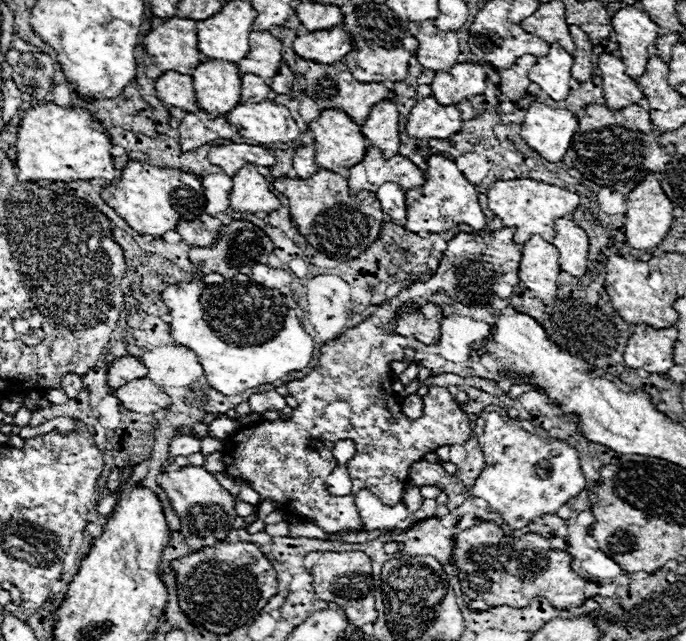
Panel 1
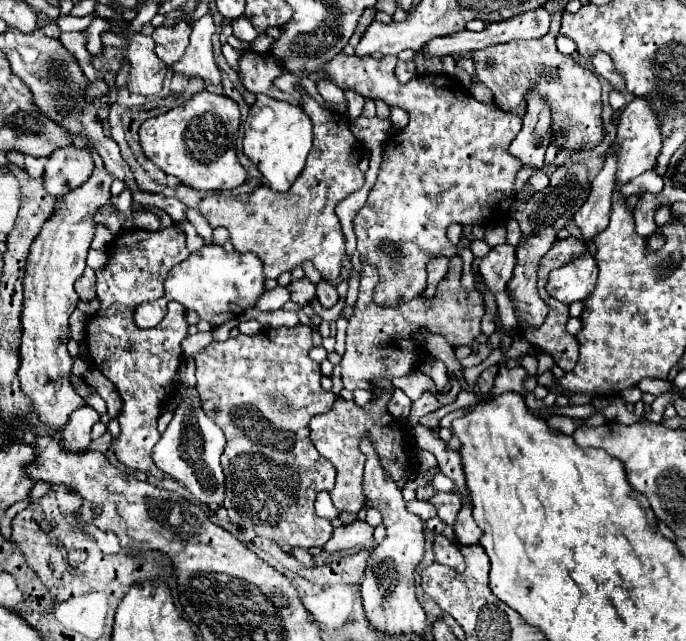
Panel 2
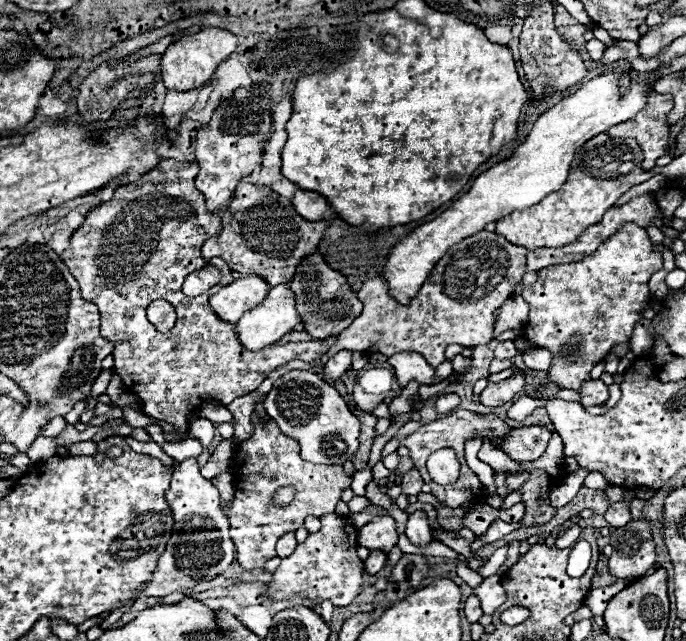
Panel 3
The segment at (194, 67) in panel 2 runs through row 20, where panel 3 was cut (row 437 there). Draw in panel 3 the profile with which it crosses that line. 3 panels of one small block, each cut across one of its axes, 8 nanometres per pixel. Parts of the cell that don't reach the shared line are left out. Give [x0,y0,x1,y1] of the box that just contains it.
[188,418,214,448]

